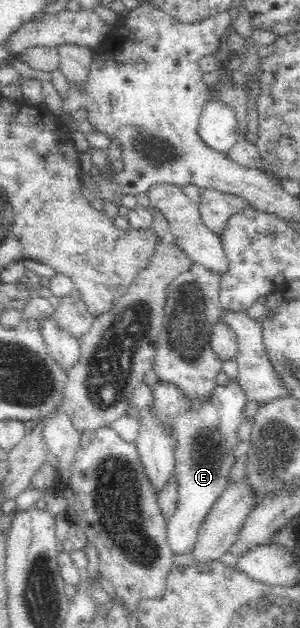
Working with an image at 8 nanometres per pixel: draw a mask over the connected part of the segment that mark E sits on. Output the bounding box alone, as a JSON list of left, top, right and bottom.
[155,381,247,555]

